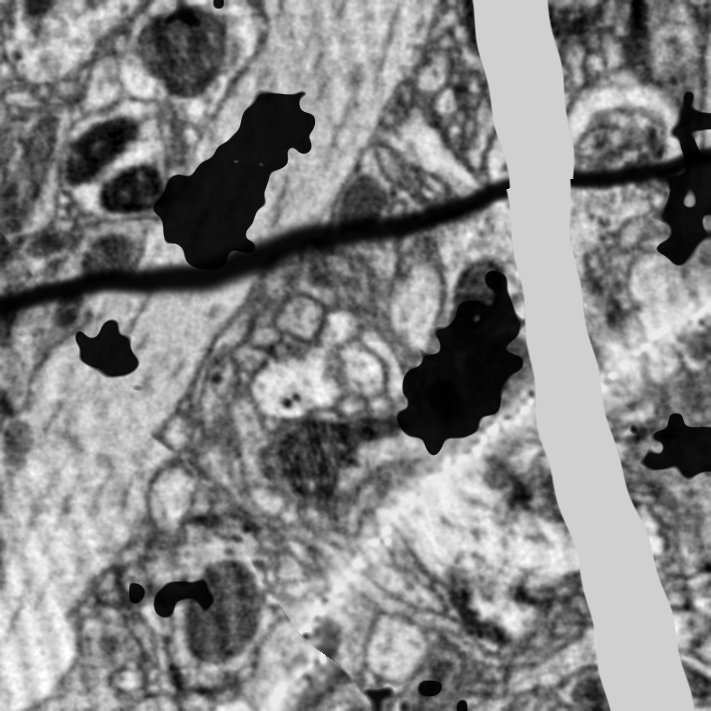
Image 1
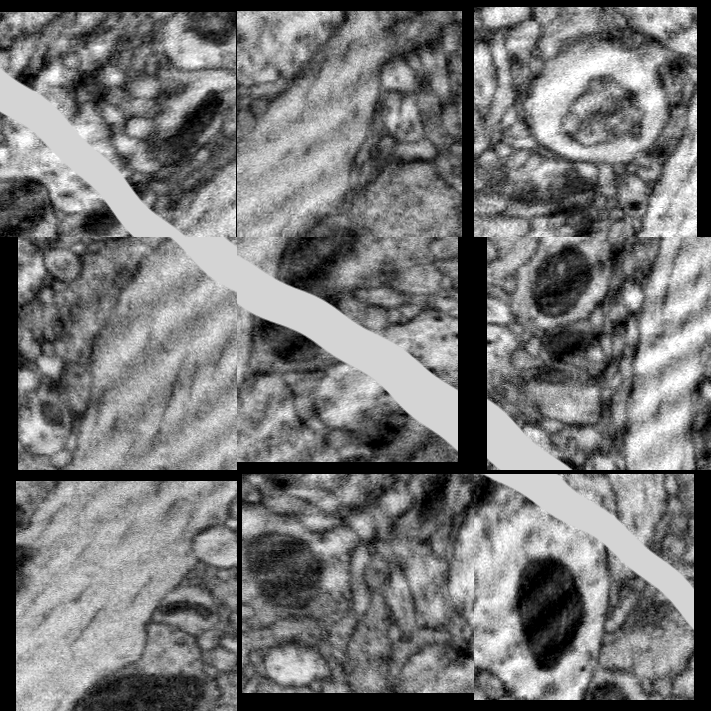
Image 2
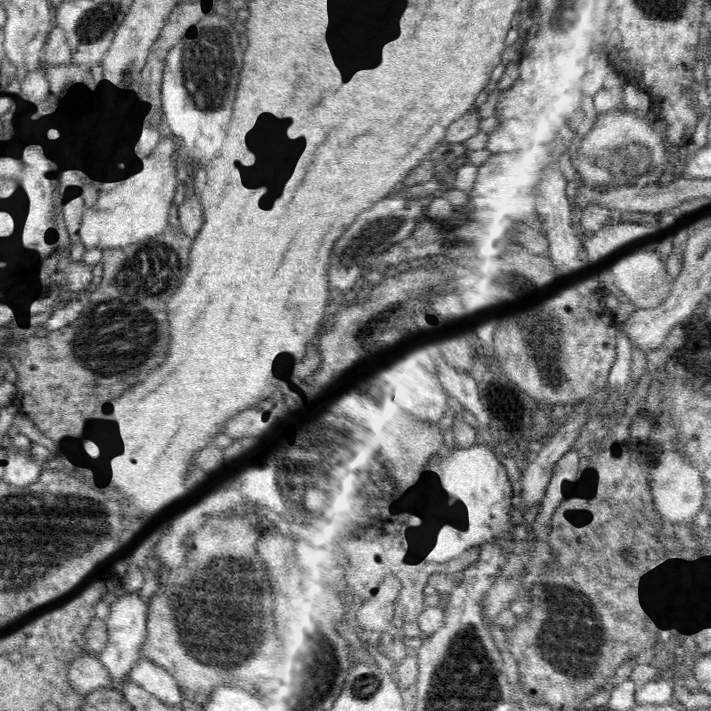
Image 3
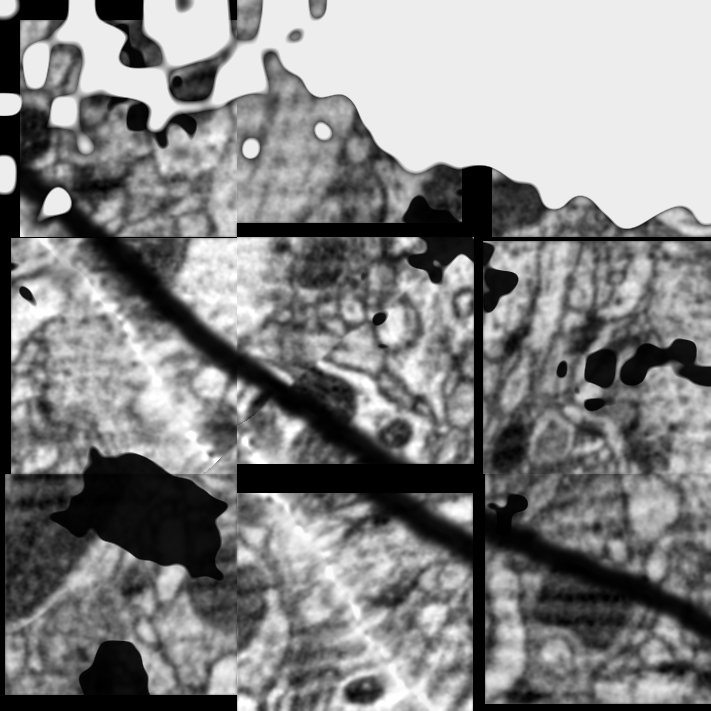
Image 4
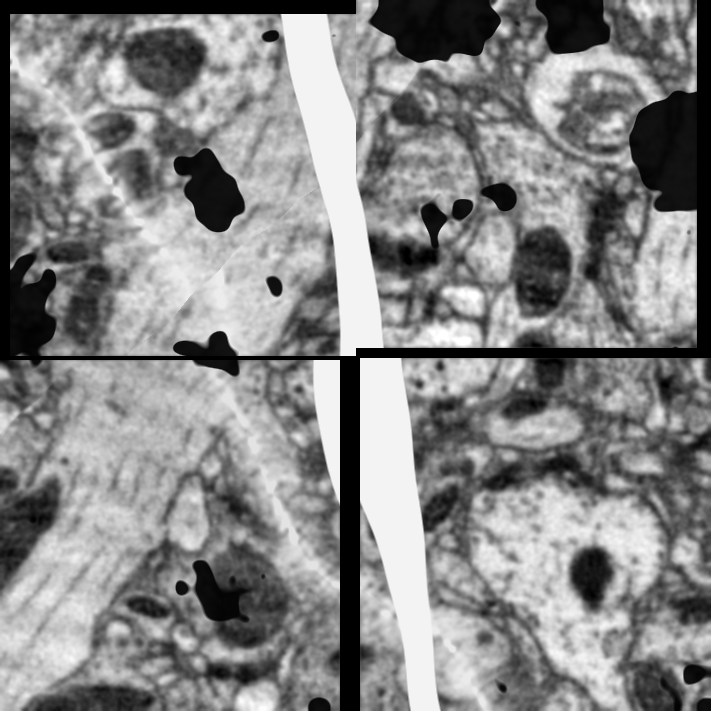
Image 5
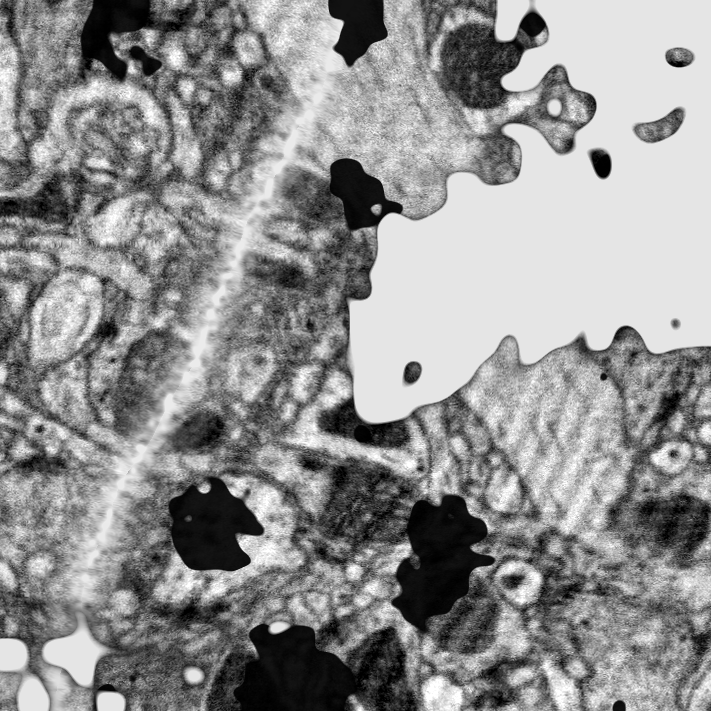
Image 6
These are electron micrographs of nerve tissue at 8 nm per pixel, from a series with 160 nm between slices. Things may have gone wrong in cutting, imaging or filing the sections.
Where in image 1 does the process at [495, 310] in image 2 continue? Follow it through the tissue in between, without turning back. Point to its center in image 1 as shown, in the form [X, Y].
[287, 390]

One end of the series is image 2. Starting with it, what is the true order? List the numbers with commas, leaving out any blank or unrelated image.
2, 5, 1, 6, 3, 4

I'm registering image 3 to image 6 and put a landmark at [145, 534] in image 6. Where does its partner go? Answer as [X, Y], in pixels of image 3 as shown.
[553, 497]

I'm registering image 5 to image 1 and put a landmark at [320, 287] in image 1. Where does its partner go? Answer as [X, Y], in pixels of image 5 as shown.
[400, 272]

